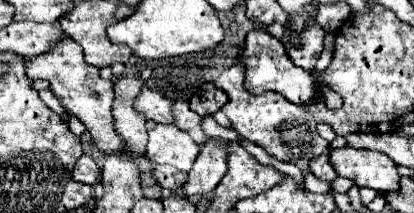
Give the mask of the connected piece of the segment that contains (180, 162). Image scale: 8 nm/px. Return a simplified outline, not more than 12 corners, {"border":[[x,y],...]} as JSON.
{"border":[[147,120],[147,156],[189,172],[199,144],[175,124]]}

